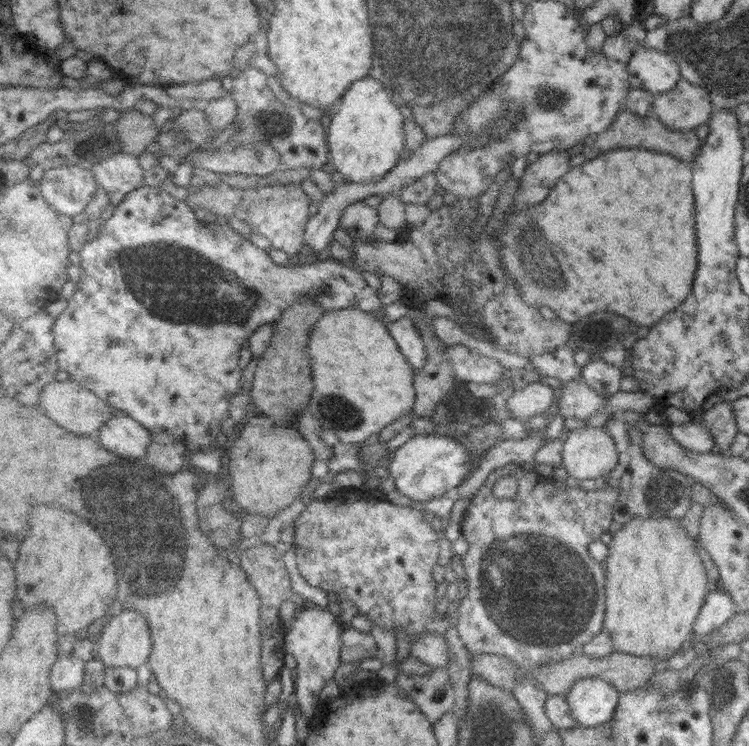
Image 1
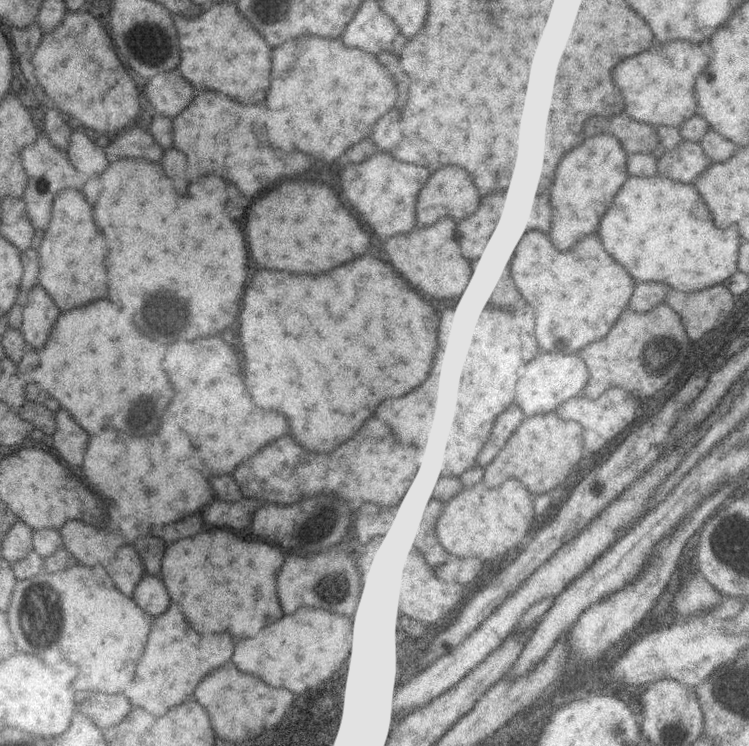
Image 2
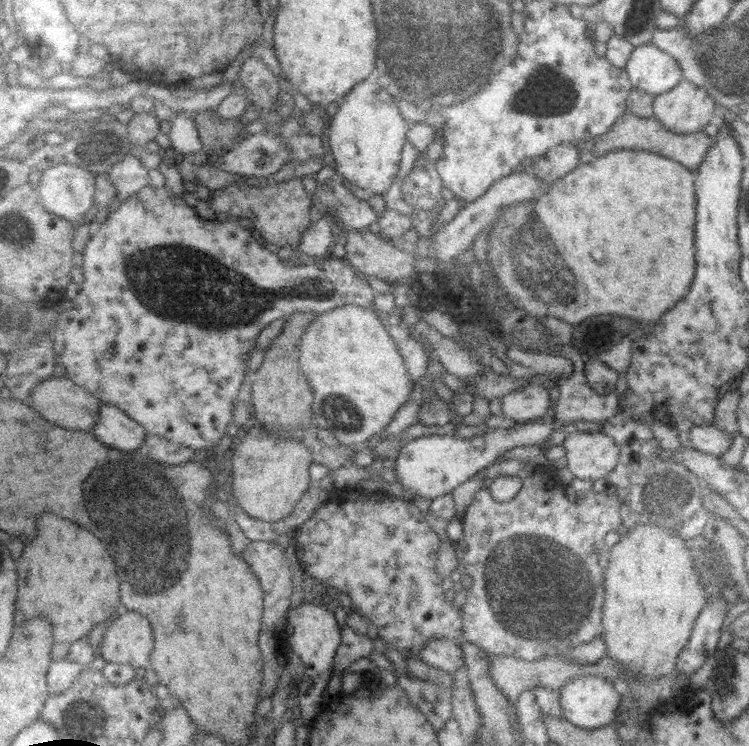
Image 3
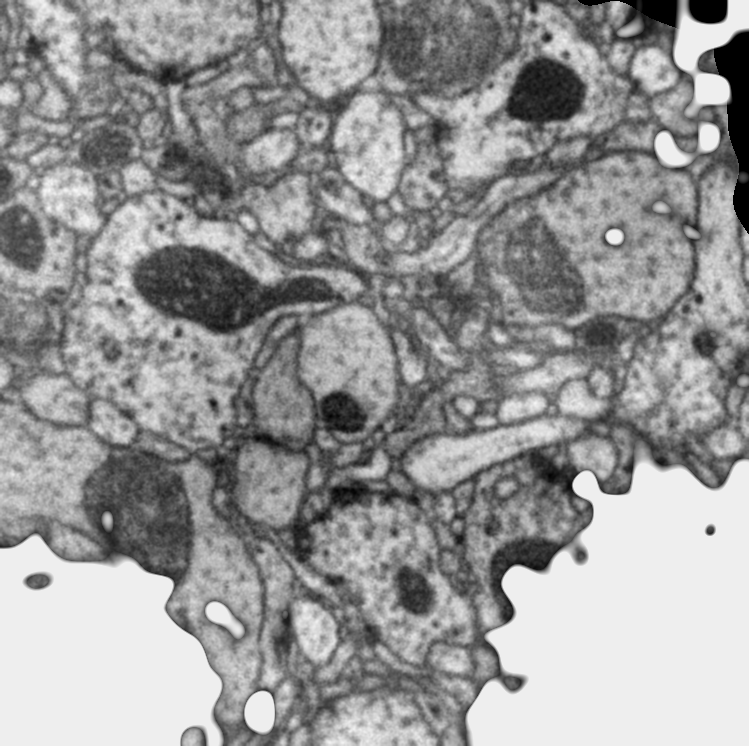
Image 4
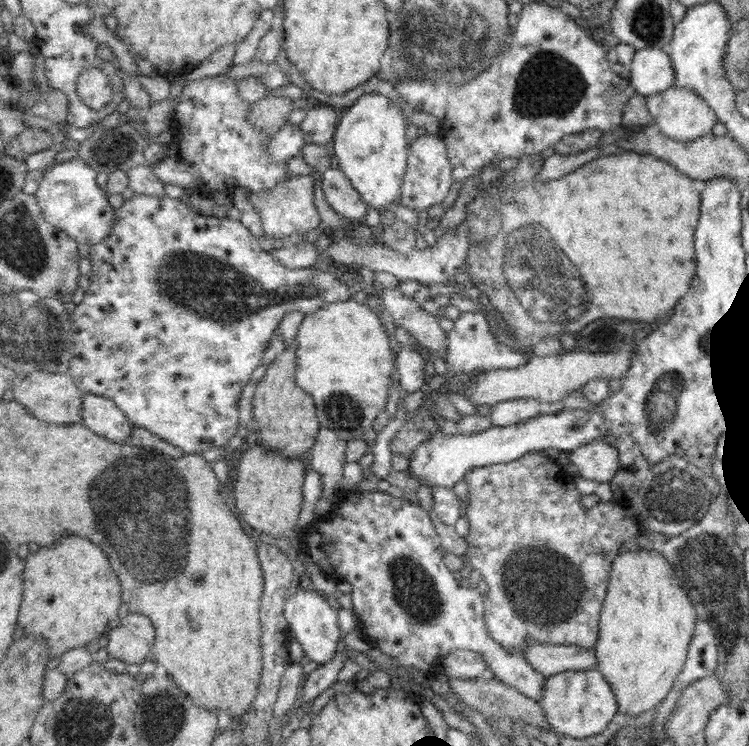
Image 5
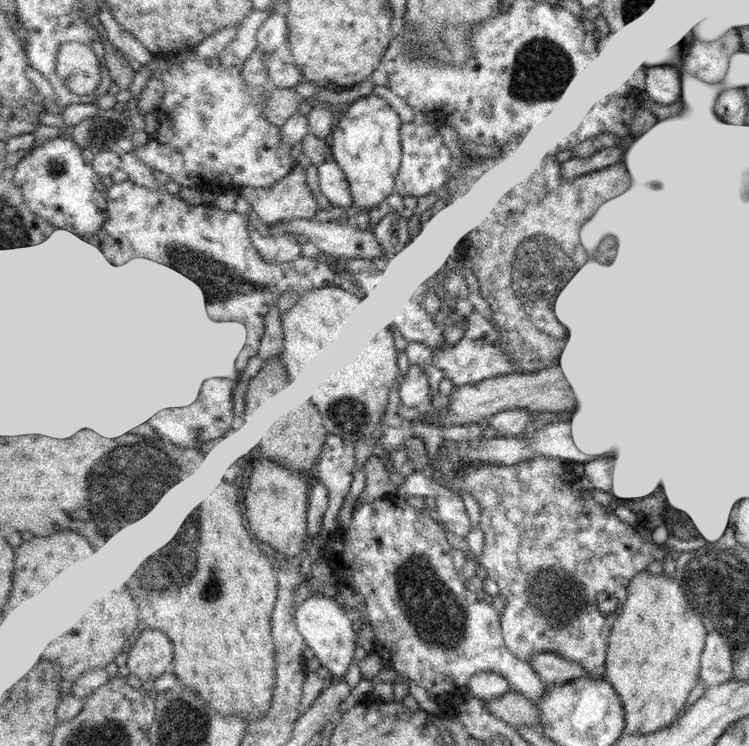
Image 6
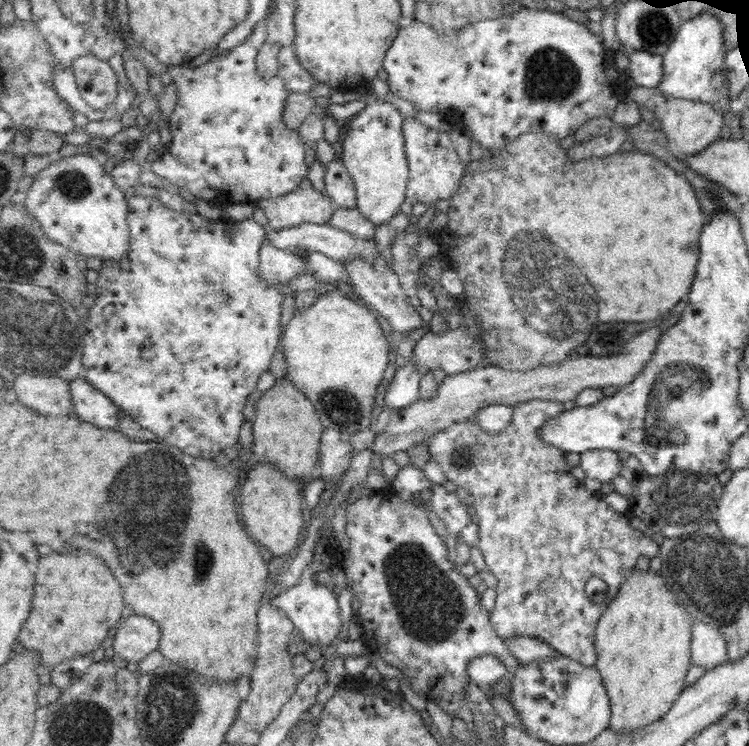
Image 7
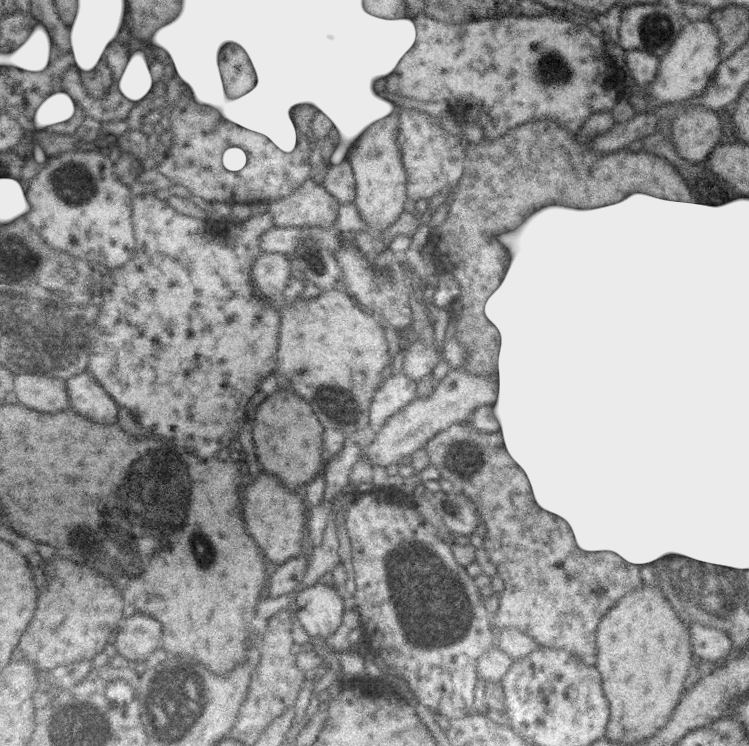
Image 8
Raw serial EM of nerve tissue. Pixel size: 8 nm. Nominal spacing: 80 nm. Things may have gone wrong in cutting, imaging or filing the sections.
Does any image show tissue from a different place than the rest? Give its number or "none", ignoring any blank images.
2

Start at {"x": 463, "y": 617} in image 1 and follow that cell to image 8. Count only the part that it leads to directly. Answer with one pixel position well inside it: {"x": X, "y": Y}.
{"x": 554, "y": 542}

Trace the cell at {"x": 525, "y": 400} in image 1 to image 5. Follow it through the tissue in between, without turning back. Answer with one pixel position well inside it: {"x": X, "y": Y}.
{"x": 508, "y": 413}

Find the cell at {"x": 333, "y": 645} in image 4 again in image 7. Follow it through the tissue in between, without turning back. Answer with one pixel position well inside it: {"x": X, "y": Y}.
{"x": 316, "y": 611}

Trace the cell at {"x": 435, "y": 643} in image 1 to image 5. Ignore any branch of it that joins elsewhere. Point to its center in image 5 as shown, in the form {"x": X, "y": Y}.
{"x": 467, "y": 664}

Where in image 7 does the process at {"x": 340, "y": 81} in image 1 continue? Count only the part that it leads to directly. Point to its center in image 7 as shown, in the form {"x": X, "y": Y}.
{"x": 348, "y": 16}

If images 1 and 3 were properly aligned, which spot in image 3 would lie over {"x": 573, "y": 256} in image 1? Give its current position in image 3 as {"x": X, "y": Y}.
{"x": 573, "y": 256}

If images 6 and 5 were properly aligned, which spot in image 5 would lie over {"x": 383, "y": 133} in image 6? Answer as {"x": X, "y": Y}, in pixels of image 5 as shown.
{"x": 388, "y": 138}

